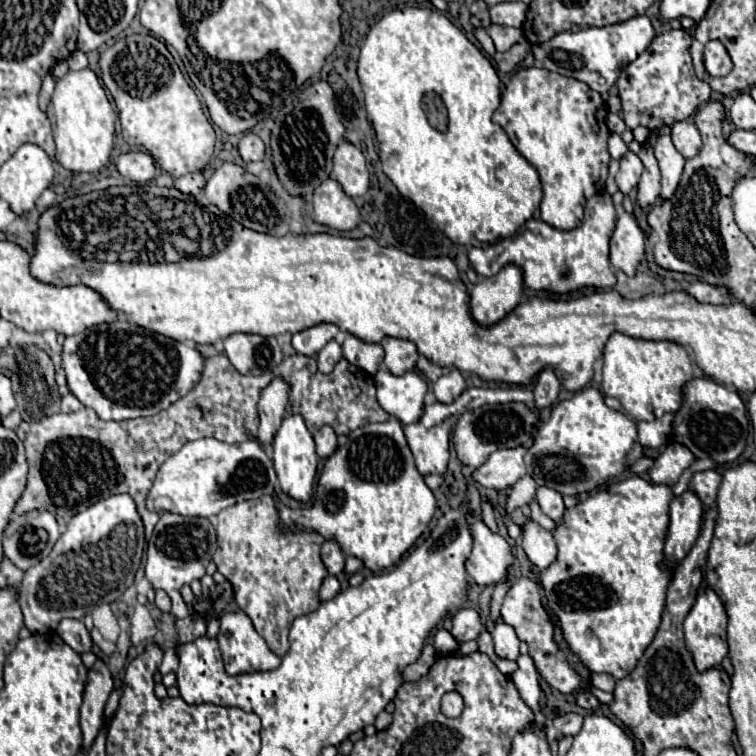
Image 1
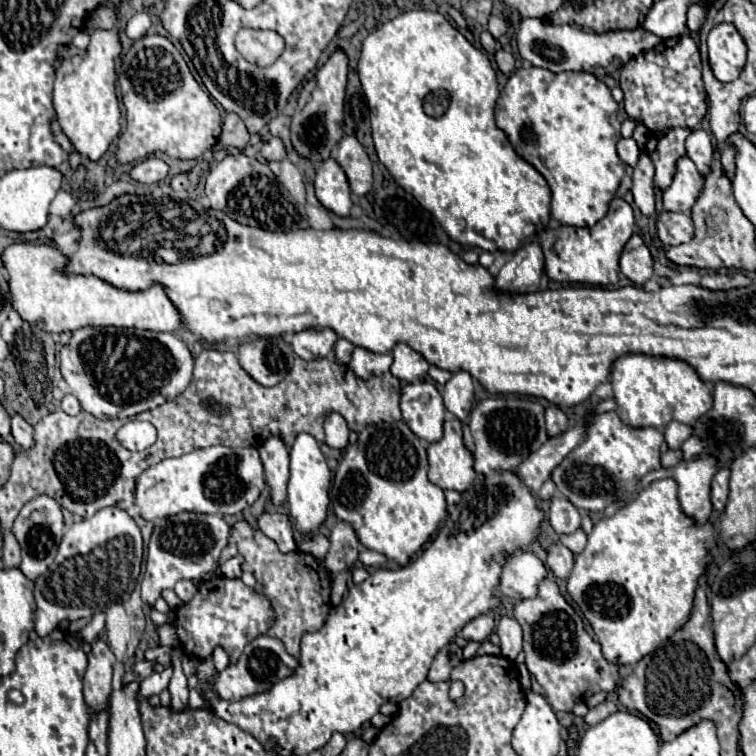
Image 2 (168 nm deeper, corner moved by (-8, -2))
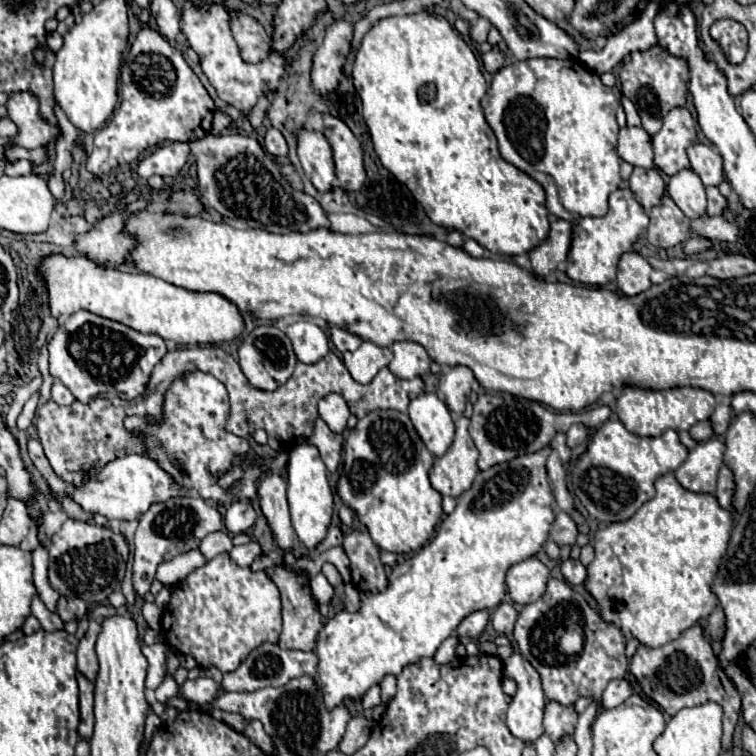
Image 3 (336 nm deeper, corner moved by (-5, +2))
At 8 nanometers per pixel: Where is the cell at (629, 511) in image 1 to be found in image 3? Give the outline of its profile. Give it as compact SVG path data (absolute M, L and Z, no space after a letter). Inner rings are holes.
M673 473L657 477L655 491L655 497L641 505L631 519L607 523L597 529L593 535L595 559L587 565L585 579L585 589L597 601L603 621L617 625L627 641L637 639L647 647L661 647L677 639L695 621L711 615L717 605L717 597L711 593L711 581L717 573L719 559L727 551L733 525L731 513L721 509L713 495L683 489Z

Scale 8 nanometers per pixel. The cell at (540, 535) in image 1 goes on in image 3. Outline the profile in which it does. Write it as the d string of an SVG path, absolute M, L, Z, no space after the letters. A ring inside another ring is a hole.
M571 557L561 561L561 573L563 573L565 581L573 583L573 585L581 585L585 581L585 575L587 575L585 567L581 565L581 561L579 559L571 559Z

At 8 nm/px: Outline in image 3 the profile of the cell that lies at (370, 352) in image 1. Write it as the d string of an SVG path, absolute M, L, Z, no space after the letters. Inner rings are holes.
M363 341L357 351L343 353L343 363L357 383L369 383L393 359L391 349Z

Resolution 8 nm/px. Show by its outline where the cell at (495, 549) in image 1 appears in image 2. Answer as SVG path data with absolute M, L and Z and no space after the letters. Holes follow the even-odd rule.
M516 551L502 569L500 593L514 601L538 597L538 585L546 579L546 565L532 551Z

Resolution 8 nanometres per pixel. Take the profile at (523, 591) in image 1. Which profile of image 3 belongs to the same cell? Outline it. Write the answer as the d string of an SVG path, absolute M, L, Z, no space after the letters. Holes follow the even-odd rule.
M547 581L543 597L521 609L513 637L519 653L541 675L545 697L565 707L573 705L579 697L591 697L597 703L609 681L627 675L625 637L615 625L607 625L565 581Z

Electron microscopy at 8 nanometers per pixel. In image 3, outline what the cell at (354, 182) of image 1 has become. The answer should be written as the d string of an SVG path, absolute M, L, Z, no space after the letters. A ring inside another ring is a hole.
M323 115L323 121L325 121L323 135L327 137L333 149L333 161L335 161L339 187L345 191L359 191L365 183L363 149L359 139L351 133L351 129L341 119Z

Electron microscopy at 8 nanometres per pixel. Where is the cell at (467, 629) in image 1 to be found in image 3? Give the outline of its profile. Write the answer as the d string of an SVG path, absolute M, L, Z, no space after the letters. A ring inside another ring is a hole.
M475 611L459 623L457 635L461 641L475 641L485 631L487 623L489 623L489 611Z

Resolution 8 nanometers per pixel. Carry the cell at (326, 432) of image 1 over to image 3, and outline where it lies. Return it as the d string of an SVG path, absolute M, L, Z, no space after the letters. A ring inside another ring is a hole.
M329 393L319 401L319 417L329 425L333 433L343 433L349 419L349 407L345 399L337 393Z

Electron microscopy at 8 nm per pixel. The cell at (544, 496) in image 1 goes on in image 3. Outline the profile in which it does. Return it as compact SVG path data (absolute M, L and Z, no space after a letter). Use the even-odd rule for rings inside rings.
M559 511L553 521L553 527L551 527L551 539L555 543L559 543L561 547L573 545L577 533L579 533L579 529L577 529L577 523L573 521L573 517L569 517L569 513L565 513L565 511Z

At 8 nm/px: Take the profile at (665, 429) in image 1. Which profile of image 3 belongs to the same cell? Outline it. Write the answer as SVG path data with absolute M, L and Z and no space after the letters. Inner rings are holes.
M701 421L701 423L697 423L689 433L691 433L691 437L693 437L695 441L707 441L707 439L713 435L713 427L711 427L709 421Z

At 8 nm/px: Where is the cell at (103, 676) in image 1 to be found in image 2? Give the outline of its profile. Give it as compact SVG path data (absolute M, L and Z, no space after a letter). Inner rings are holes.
M98 637L88 653L88 665L84 671L84 699L90 711L104 709L112 693L112 669L114 669L114 655L108 643Z

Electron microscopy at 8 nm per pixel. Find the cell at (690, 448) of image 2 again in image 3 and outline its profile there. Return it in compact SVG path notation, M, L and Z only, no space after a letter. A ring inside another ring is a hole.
M719 403L711 415L711 423L713 423L713 431L715 435L725 435L727 427L731 421L731 409L725 403Z

